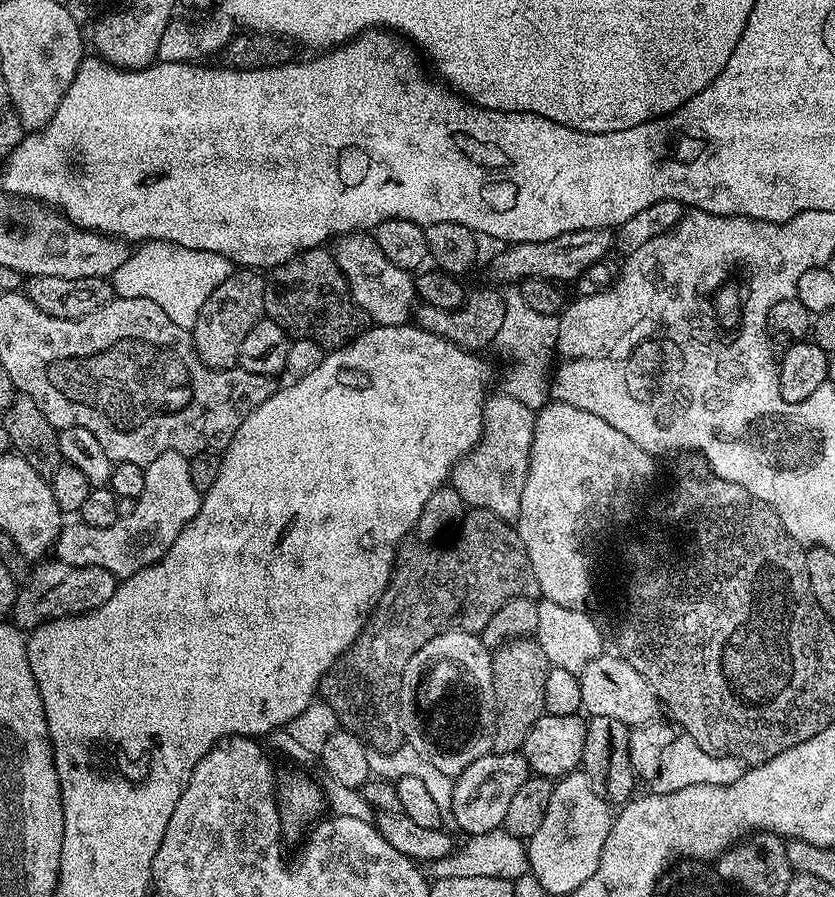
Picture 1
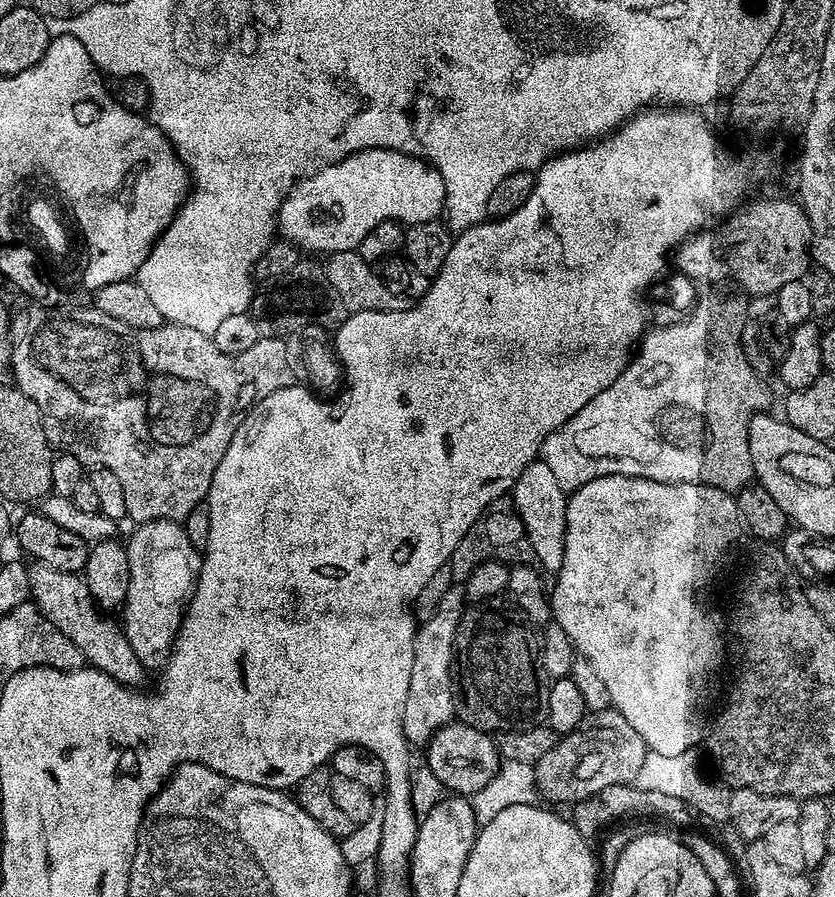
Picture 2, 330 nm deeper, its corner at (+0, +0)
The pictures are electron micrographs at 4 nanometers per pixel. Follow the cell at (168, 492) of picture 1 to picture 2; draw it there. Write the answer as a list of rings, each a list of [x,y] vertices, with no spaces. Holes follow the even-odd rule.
[[[151,520],[131,529],[132,537],[126,540],[130,562],[130,590],[122,605],[122,627],[126,642],[138,654],[145,670],[163,669],[168,653],[172,651],[184,611],[192,599],[198,575],[198,552],[186,538],[183,523],[175,520]]]

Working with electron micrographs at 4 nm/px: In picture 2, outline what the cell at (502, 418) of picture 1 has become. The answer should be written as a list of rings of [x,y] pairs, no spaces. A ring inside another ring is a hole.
[[[543,458],[533,460],[530,466],[526,466],[526,470],[522,470],[522,474],[518,474],[516,484],[510,493],[511,500],[513,504],[511,507],[519,518],[520,525],[524,528],[526,538],[536,555],[535,563],[545,573],[546,571],[549,574],[559,572],[564,557],[568,496],[564,488],[558,486],[558,478],[554,478],[554,473],[550,470],[550,466],[546,466]]]

